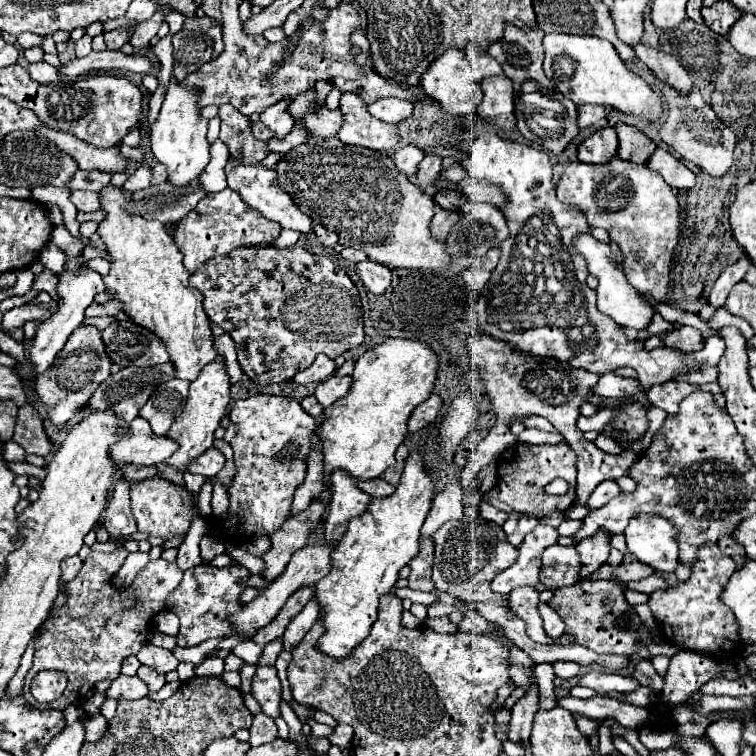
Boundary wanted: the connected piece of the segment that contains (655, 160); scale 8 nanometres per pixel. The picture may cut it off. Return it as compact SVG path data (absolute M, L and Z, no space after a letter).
M656 148L654 154L650 156L650 160L646 162L646 166L654 172L658 172L668 186L672 188L692 188L694 182L696 182L696 176L692 170L686 168L686 164L682 160L678 160L672 152L668 152L666 148Z

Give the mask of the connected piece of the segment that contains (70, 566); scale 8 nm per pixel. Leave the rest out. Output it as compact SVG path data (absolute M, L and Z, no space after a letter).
M70 556L70 558L66 558L66 560L62 562L62 574L60 574L60 582L62 582L62 584L66 584L66 582L74 580L80 568L82 568L82 560L80 560L78 556Z

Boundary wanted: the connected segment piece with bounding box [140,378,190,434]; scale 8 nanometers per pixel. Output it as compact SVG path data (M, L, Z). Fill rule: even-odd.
M174 378L160 384L148 402L142 406L140 416L146 418L156 434L166 434L170 430L174 418L182 412L182 406L188 398L190 382Z

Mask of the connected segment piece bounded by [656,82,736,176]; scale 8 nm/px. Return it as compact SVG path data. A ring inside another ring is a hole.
M656 82L656 90L662 94L668 114L662 122L658 134L660 140L666 142L670 148L674 148L684 160L692 162L694 166L700 166L710 176L722 176L732 166L732 152L734 152L734 132L726 128L710 108L710 104L704 102L700 90L694 86L690 94L678 94L678 90L670 90L664 82Z

